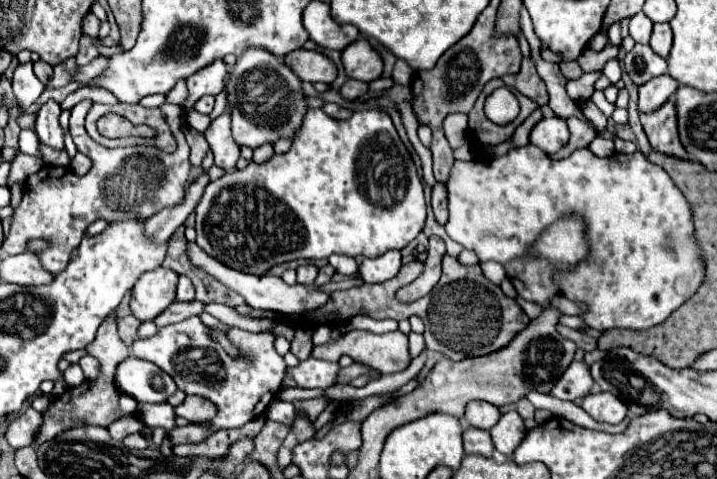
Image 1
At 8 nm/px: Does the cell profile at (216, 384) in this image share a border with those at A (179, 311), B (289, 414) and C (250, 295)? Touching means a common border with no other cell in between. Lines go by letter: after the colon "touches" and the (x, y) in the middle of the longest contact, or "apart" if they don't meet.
A: touches (179, 321)
B: touches (269, 404)
C: apart

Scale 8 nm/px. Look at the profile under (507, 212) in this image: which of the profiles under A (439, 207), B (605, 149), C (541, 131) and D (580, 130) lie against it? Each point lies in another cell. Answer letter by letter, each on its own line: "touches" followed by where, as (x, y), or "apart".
A: touches (447, 203)
B: touches (599, 156)
C: touches (539, 148)
D: touches (567, 156)

